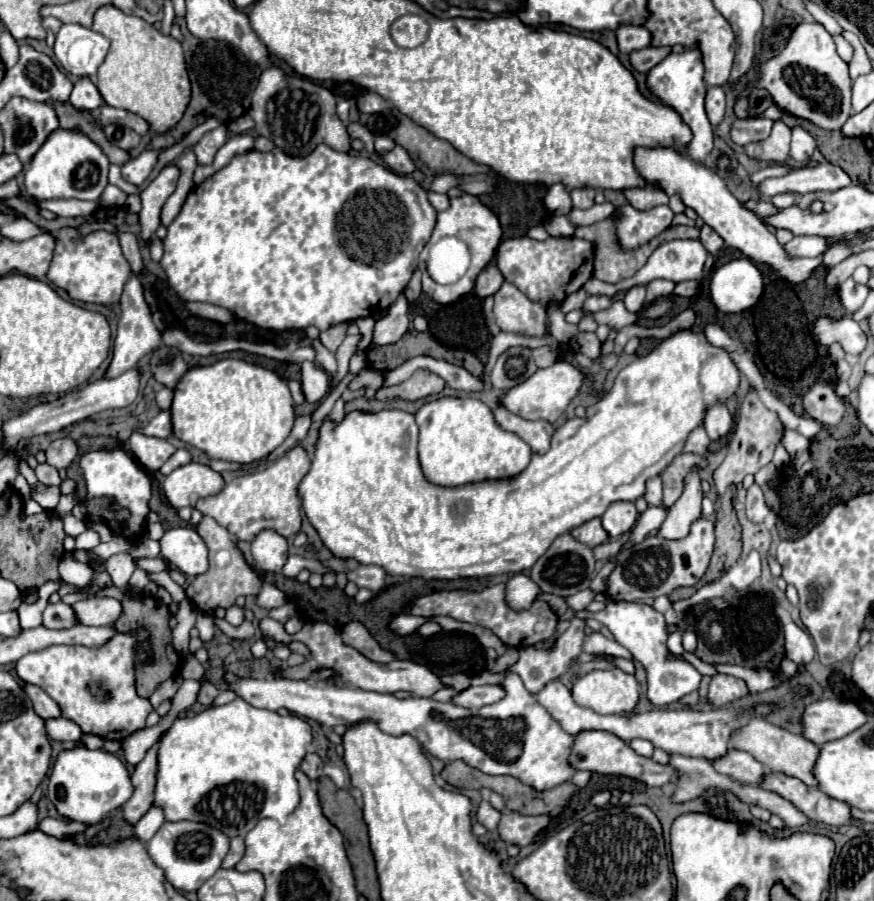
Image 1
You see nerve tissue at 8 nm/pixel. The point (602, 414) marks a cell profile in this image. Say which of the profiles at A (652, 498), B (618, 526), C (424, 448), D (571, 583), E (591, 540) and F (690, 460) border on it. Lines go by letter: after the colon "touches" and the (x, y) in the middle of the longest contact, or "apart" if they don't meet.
A: touches (646, 483)
B: touches (616, 501)
C: touches (464, 483)
D: touches (547, 550)
E: touches (583, 523)
F: touches (670, 463)

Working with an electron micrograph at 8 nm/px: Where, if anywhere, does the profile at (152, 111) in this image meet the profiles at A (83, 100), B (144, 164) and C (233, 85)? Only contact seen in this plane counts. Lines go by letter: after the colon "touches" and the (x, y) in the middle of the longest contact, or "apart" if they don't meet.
A: touches (99, 92)
B: apart
C: touches (186, 70)

